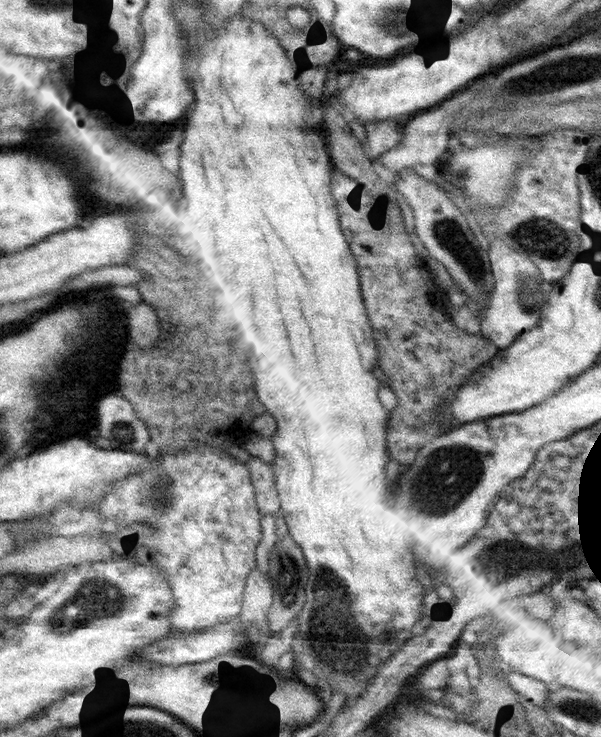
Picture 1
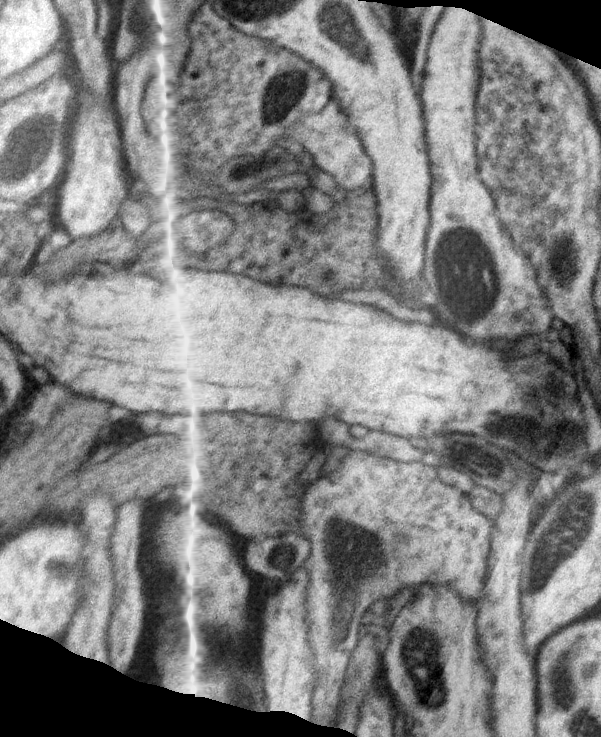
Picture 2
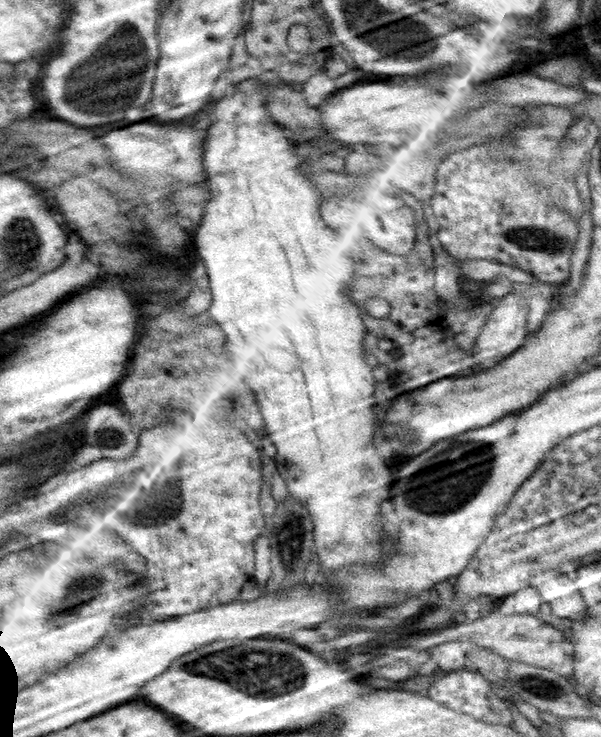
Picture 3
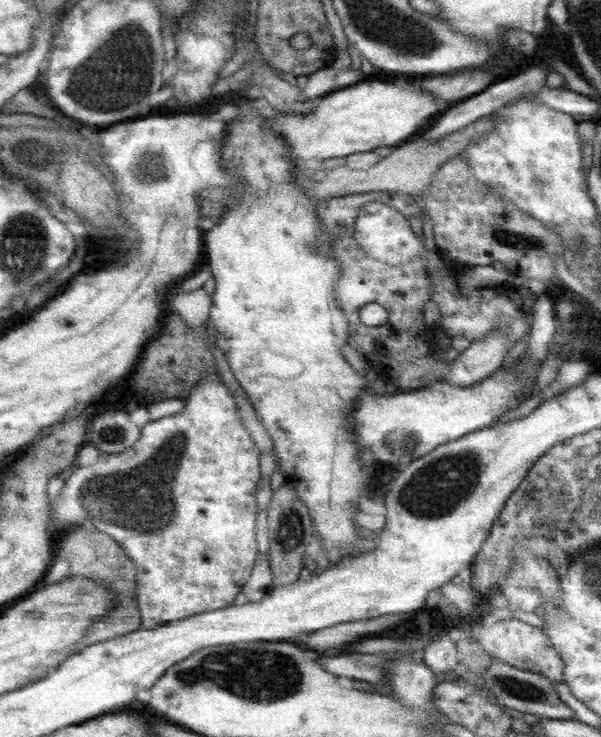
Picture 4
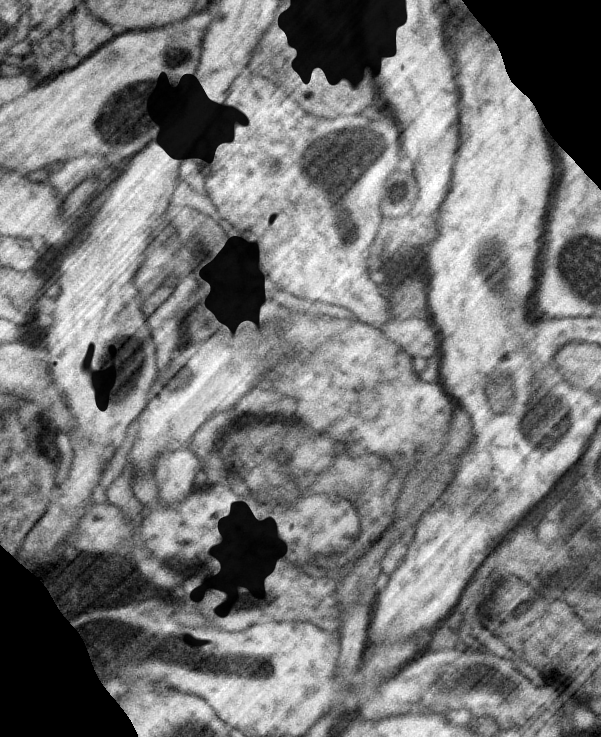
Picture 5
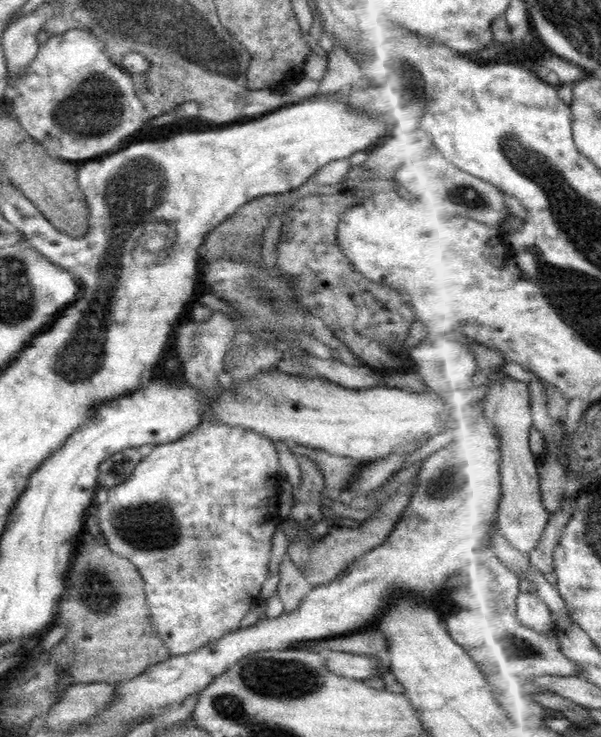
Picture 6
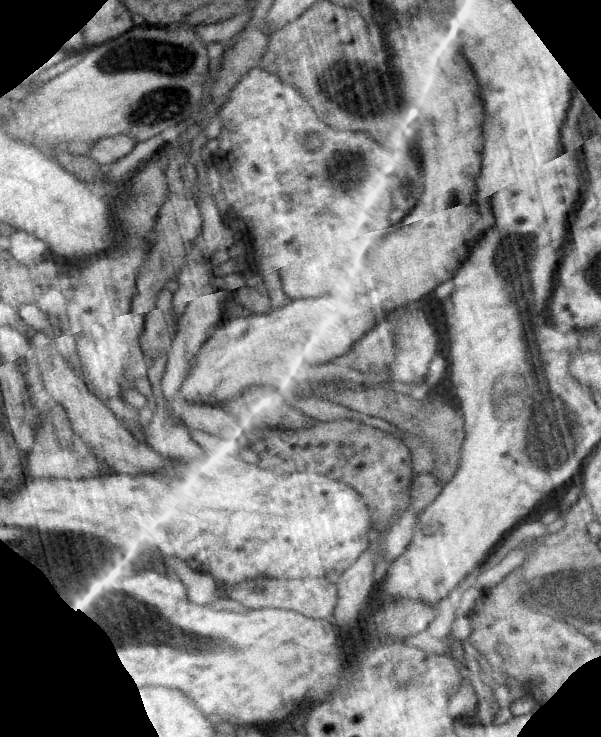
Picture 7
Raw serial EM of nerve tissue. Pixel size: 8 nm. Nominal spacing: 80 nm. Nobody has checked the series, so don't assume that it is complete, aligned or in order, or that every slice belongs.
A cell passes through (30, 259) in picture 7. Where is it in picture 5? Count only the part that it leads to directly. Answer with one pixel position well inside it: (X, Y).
(16, 252)

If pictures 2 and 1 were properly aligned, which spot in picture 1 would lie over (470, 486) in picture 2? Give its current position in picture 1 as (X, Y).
(261, 578)

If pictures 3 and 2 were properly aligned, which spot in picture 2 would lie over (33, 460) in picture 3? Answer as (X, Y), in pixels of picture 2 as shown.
(274, 640)

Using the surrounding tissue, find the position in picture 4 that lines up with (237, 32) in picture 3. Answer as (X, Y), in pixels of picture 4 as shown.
(241, 27)

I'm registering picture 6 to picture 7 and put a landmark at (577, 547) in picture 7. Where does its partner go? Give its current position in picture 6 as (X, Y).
(173, 80)

